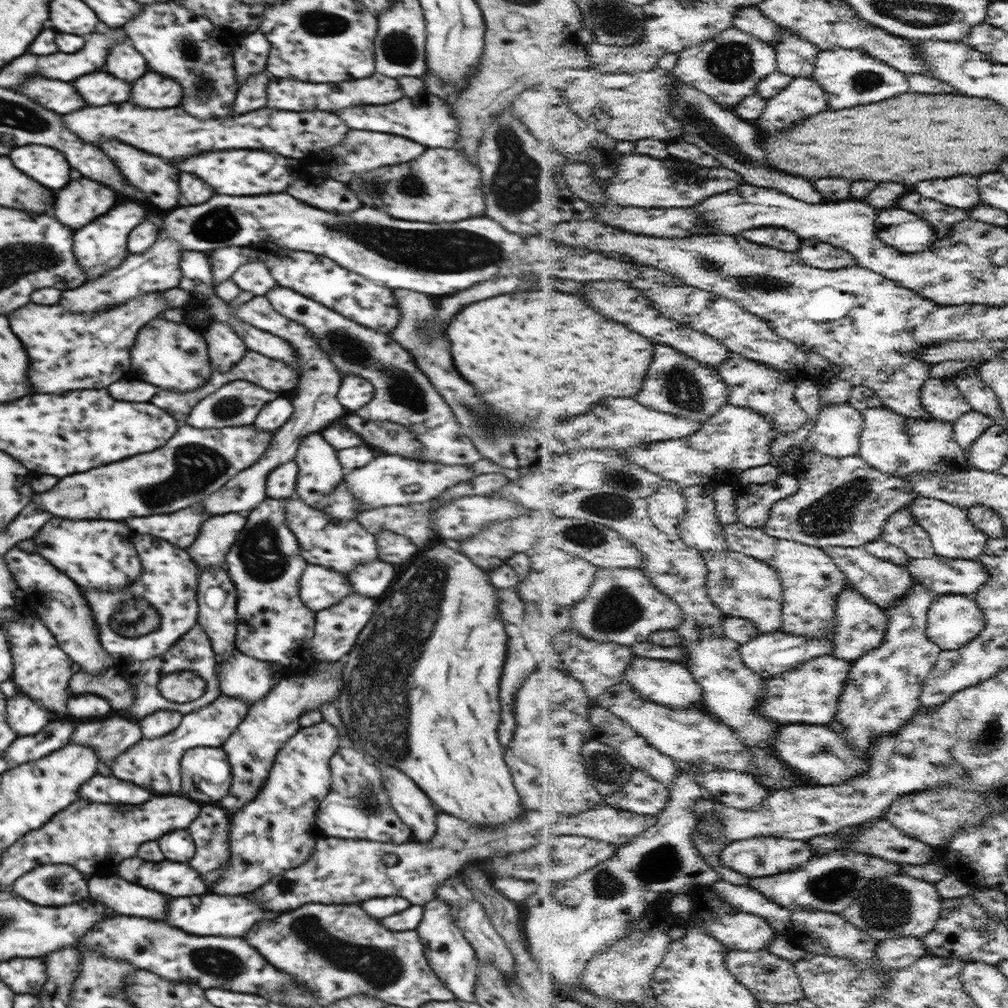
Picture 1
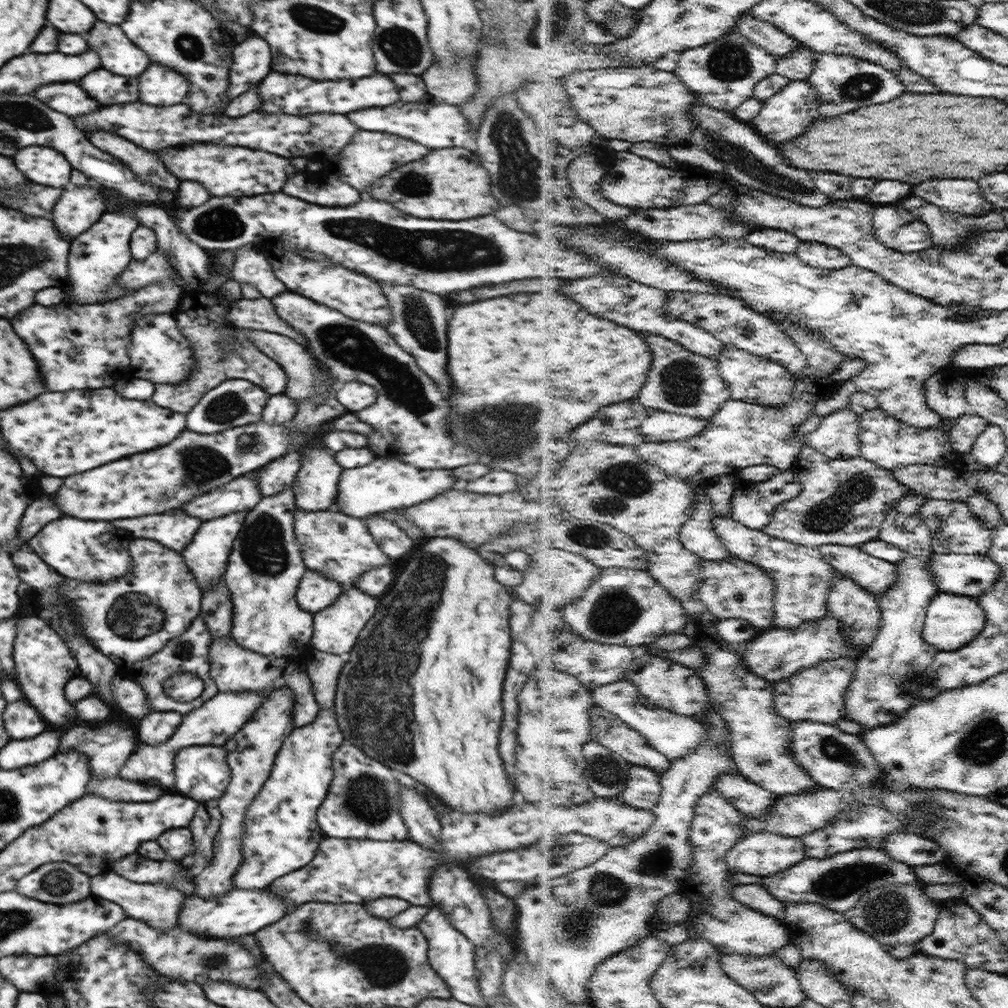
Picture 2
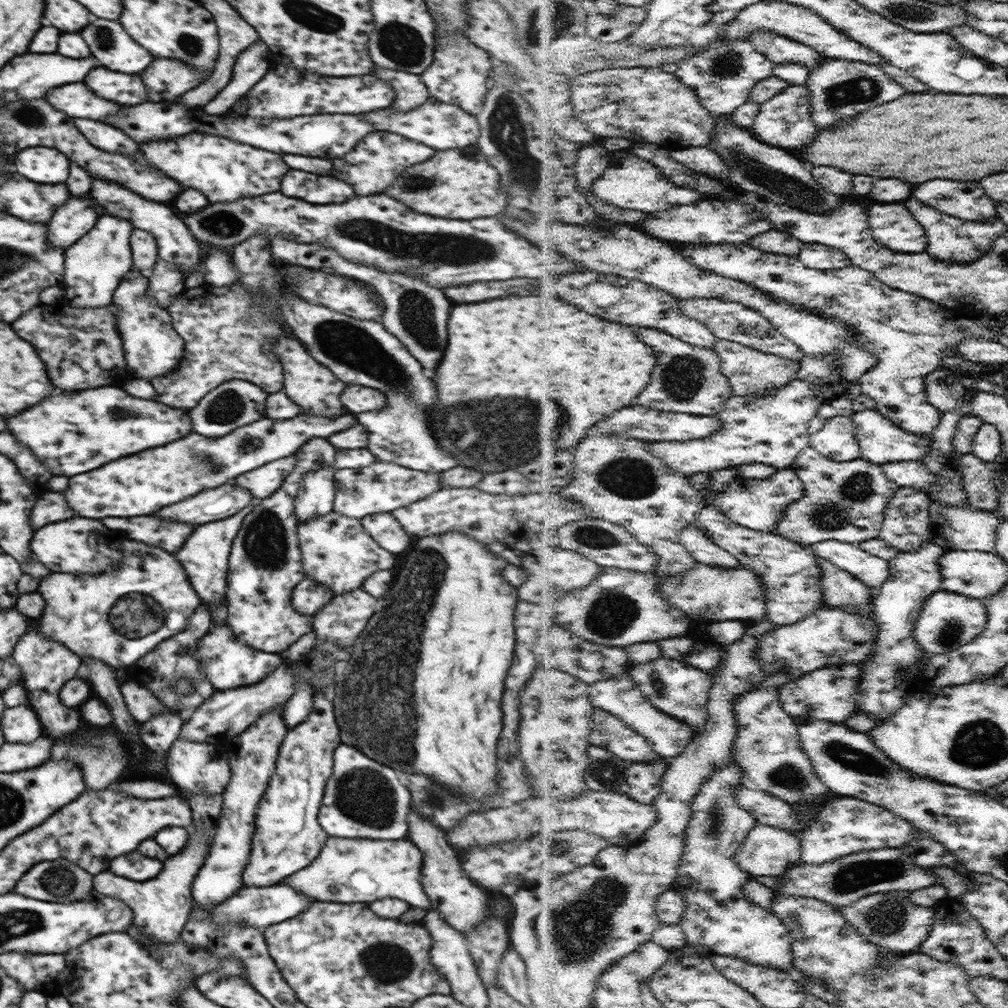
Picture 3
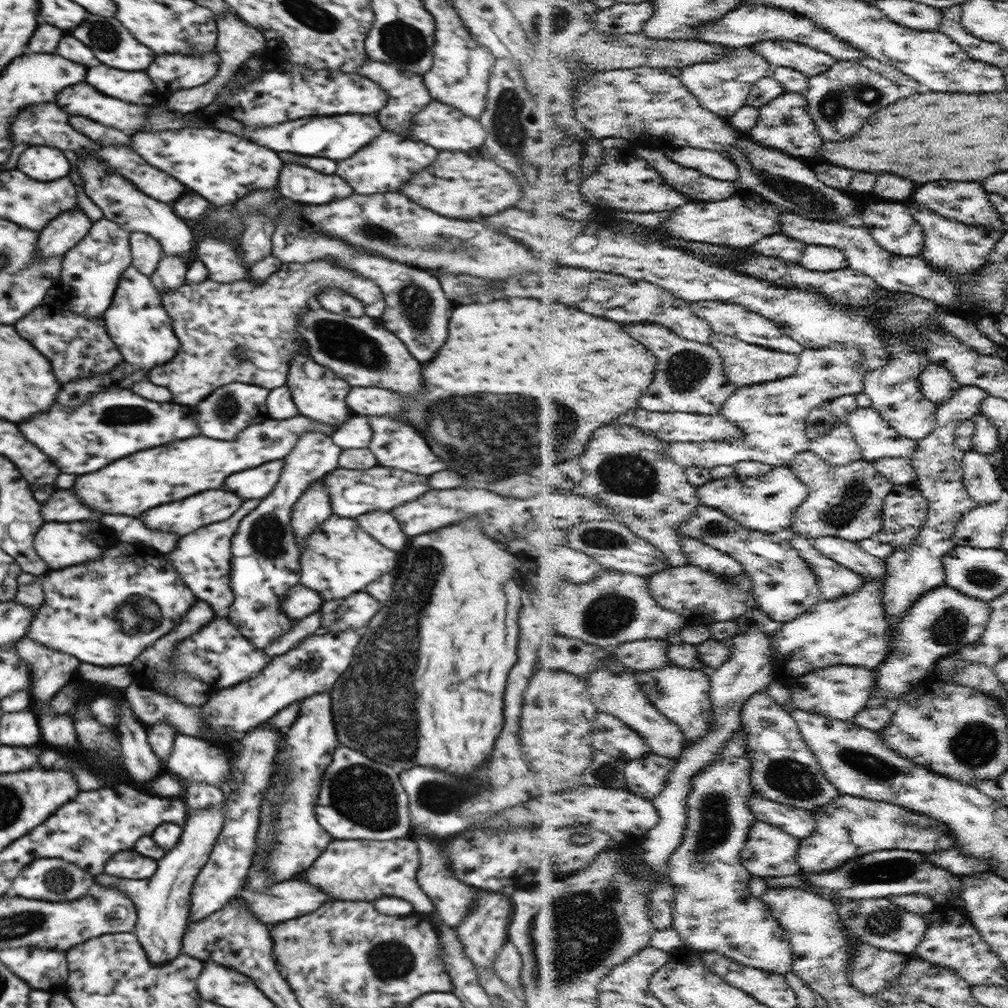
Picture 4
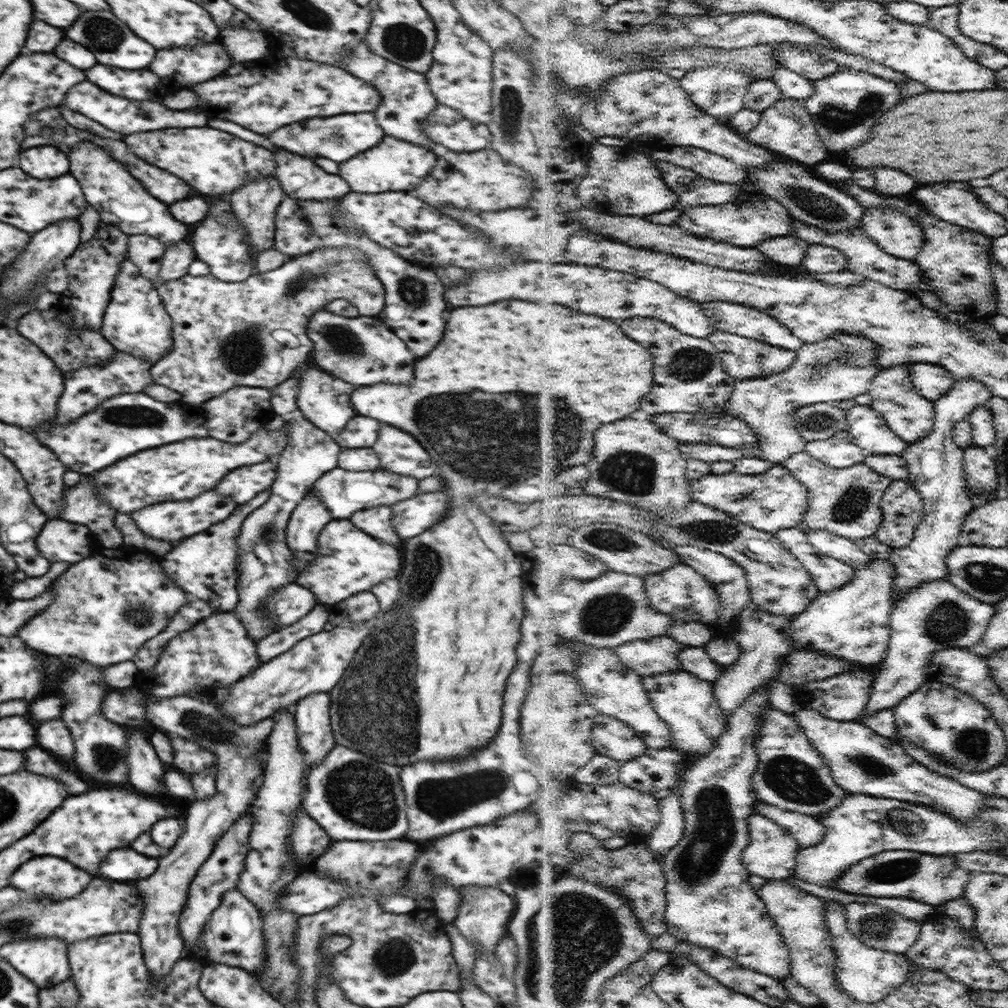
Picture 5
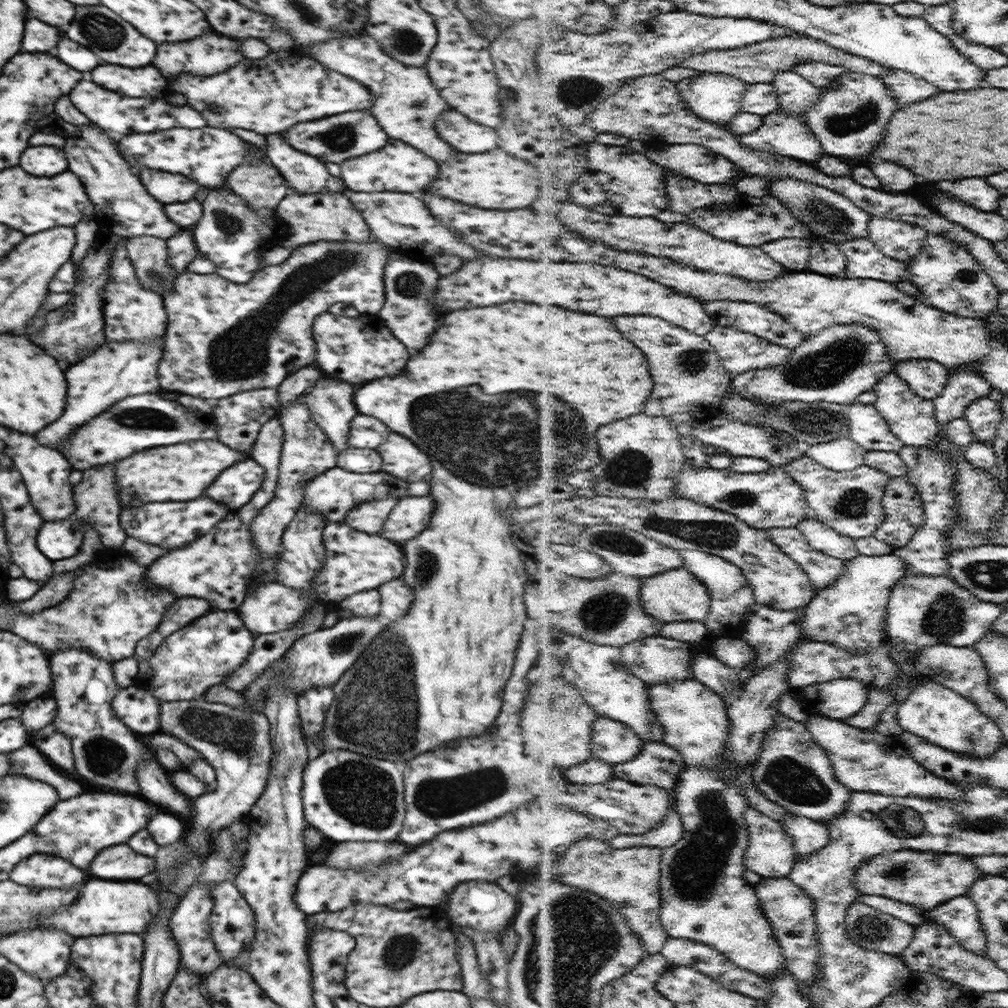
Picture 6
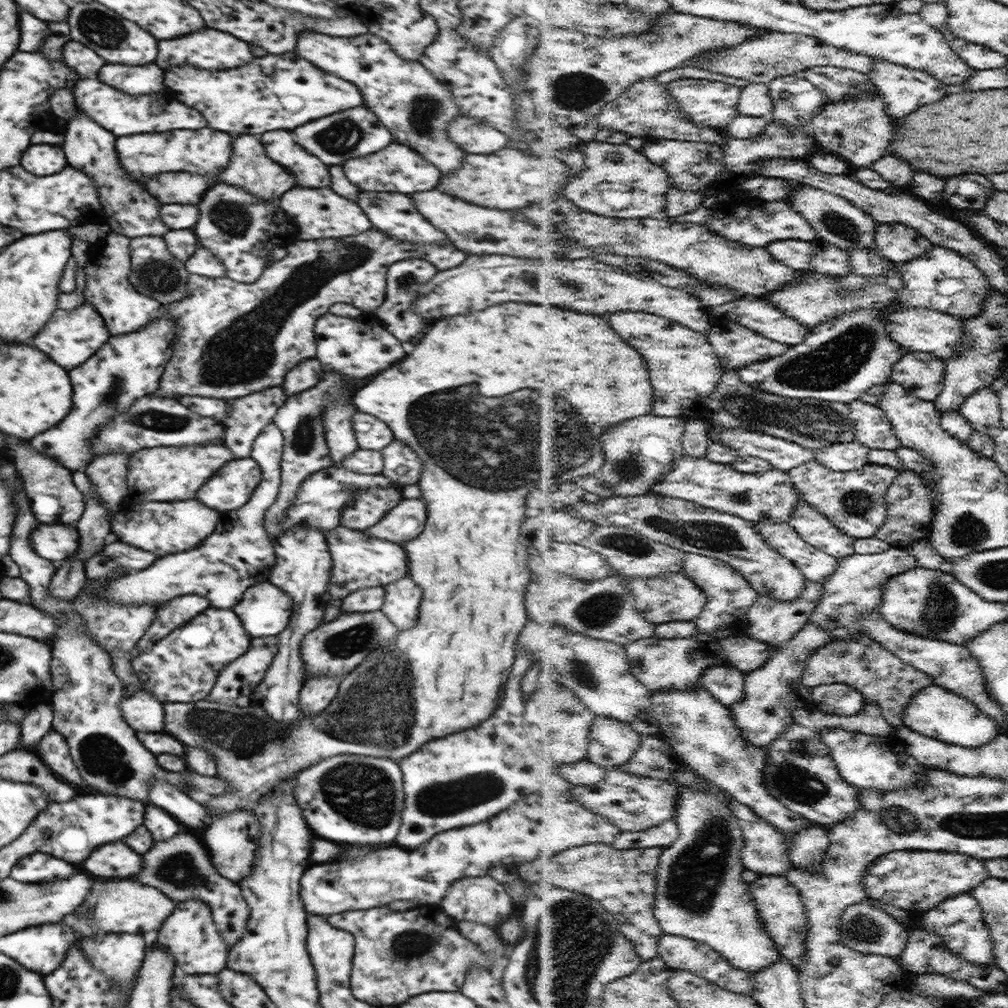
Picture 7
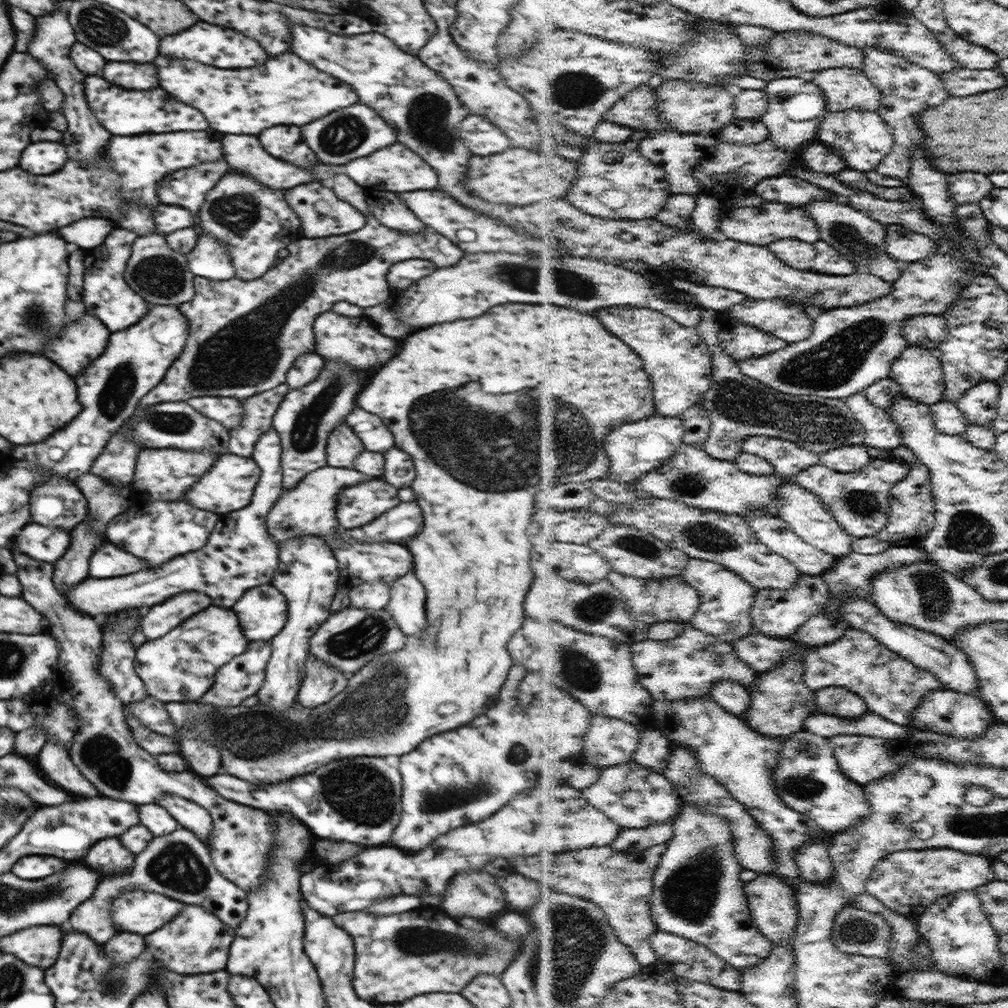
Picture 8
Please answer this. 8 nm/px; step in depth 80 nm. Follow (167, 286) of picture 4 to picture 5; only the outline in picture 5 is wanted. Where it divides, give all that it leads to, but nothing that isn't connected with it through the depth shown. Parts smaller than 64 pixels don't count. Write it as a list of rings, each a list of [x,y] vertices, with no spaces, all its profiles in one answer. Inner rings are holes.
[[[179,240],[166,247],[159,270],[159,283],[176,280],[187,274],[192,261],[196,260],[190,241]]]

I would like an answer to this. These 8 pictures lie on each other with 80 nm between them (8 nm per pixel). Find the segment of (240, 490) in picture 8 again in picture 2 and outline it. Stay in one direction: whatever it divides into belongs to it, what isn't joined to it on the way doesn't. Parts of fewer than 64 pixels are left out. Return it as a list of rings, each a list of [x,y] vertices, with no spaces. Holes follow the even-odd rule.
[[[296,450],[270,461],[256,470],[258,473],[257,483],[263,497],[280,494],[289,486],[293,486],[297,472],[301,467],[301,455],[302,453]]]

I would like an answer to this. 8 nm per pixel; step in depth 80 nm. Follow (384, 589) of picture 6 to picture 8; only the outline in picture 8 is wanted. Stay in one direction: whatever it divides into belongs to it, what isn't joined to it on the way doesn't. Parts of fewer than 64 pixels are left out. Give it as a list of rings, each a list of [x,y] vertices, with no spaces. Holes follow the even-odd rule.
[[[411,571],[390,584],[389,601],[385,609],[406,636],[418,636],[426,628],[424,602],[426,602],[424,586]]]

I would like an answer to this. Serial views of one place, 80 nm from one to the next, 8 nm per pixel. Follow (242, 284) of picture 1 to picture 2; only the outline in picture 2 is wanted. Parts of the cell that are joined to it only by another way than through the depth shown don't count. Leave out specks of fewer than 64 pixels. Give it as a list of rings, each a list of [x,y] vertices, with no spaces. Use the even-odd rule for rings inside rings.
[[[257,243],[247,244],[236,249],[236,260],[230,278],[239,283],[250,284],[262,297],[271,300],[287,289],[285,284],[276,278],[267,256],[256,245]]]

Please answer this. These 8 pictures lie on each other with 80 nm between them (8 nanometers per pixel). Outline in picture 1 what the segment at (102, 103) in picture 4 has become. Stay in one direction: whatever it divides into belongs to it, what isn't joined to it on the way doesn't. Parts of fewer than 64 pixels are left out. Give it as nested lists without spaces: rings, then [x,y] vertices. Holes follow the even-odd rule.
[[[42,76],[28,78],[18,88],[18,92],[58,114],[68,114],[68,112],[74,112],[74,110],[80,110],[82,106],[86,106],[86,104],[82,104],[78,92],[70,84],[60,82],[60,80],[46,80]]]

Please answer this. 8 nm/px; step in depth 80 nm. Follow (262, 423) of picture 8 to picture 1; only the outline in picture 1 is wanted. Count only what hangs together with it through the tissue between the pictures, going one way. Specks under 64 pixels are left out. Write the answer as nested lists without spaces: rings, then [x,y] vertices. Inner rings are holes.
[[[234,380],[216,389],[210,396],[195,404],[184,424],[198,430],[222,429],[226,427],[244,427],[256,422],[258,413],[265,404],[276,400],[281,394],[270,392],[248,380]]]

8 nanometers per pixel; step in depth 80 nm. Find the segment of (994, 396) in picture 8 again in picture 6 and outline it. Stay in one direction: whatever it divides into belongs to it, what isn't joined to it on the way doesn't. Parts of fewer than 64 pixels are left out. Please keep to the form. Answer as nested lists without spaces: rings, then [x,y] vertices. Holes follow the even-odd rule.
[[[989,396],[976,400],[967,410],[967,420],[978,440],[993,444],[994,435],[998,435],[1000,420],[1003,420],[1003,411],[1000,403],[992,400]]]

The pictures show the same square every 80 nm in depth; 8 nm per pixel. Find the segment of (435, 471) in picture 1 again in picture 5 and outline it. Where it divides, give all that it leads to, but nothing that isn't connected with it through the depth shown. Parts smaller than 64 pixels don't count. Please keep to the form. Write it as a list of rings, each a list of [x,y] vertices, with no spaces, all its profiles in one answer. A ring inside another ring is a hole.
[[[333,468],[323,474],[311,487],[311,492],[318,497],[330,511],[333,519],[349,519],[355,512],[365,508],[374,508],[380,504],[396,504],[400,500],[416,496],[419,480],[413,476],[397,475],[389,470],[374,470],[374,472],[350,472],[343,468]]]

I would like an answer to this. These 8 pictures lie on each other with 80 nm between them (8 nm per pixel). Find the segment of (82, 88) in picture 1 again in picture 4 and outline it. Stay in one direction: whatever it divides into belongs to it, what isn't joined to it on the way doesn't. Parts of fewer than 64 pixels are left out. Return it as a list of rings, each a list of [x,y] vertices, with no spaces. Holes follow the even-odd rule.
[[[108,66],[88,68],[86,82],[98,92],[134,104],[152,104],[156,100],[156,88],[146,72],[120,72]]]

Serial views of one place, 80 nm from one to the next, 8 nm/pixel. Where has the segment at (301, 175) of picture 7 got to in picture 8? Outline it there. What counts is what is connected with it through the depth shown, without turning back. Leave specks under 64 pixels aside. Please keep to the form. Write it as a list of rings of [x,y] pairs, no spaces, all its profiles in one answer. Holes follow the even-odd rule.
[[[277,124],[265,128],[257,137],[268,154],[300,168],[311,168],[319,162],[314,152],[302,142],[300,134],[300,128],[284,128]]]

